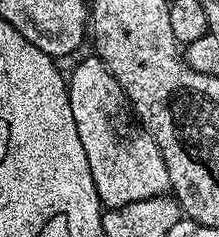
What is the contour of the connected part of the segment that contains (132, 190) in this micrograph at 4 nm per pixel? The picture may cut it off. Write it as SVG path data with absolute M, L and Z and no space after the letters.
M95 54L89 56L68 75L68 98L102 207L118 208L166 195L170 191L170 174L162 152L152 136L132 120L125 92L106 64Z

